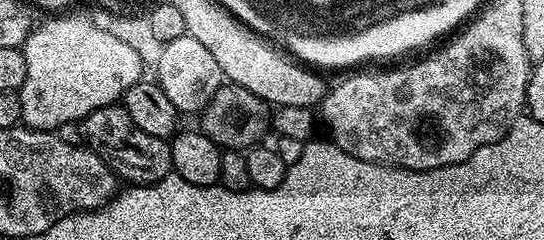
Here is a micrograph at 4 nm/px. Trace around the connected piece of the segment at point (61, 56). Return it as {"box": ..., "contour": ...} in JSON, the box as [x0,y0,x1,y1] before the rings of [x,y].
{"box":[19,16,145,131],"contour":[[[52,16],[52,21],[44,25],[36,24],[27,41],[22,45],[25,55],[25,83],[19,90],[22,124],[29,129],[46,129],[55,131],[59,125],[70,121],[82,122],[93,111],[106,105],[114,105],[143,76],[145,62],[129,43],[121,43],[117,35],[108,29],[102,29],[94,20],[87,17]]]}

